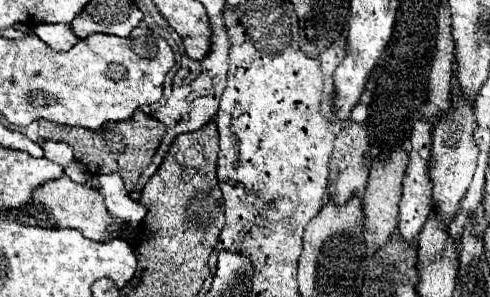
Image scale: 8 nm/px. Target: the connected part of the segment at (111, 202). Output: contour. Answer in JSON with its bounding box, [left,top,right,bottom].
[87,174,147,230]

